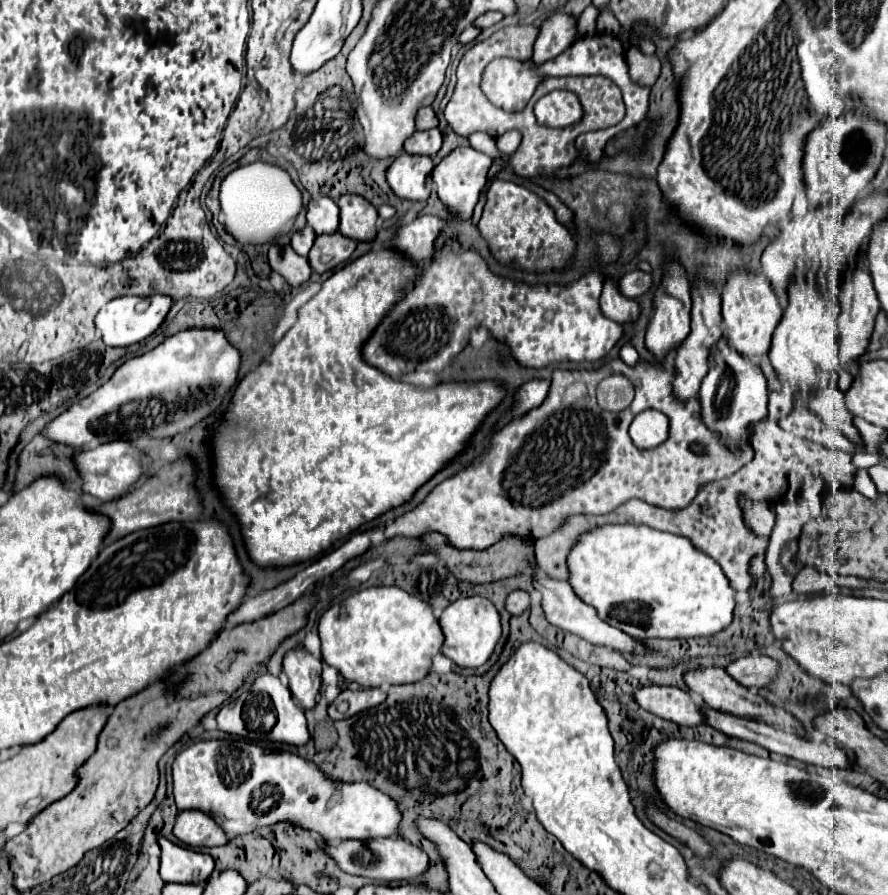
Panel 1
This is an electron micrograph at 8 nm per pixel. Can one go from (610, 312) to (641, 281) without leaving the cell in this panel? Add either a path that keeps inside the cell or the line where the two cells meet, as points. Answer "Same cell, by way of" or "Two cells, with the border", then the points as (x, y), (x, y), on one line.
Two cells, with the border (618, 286), (619, 290), (624, 294), (624, 297), (635, 299)

